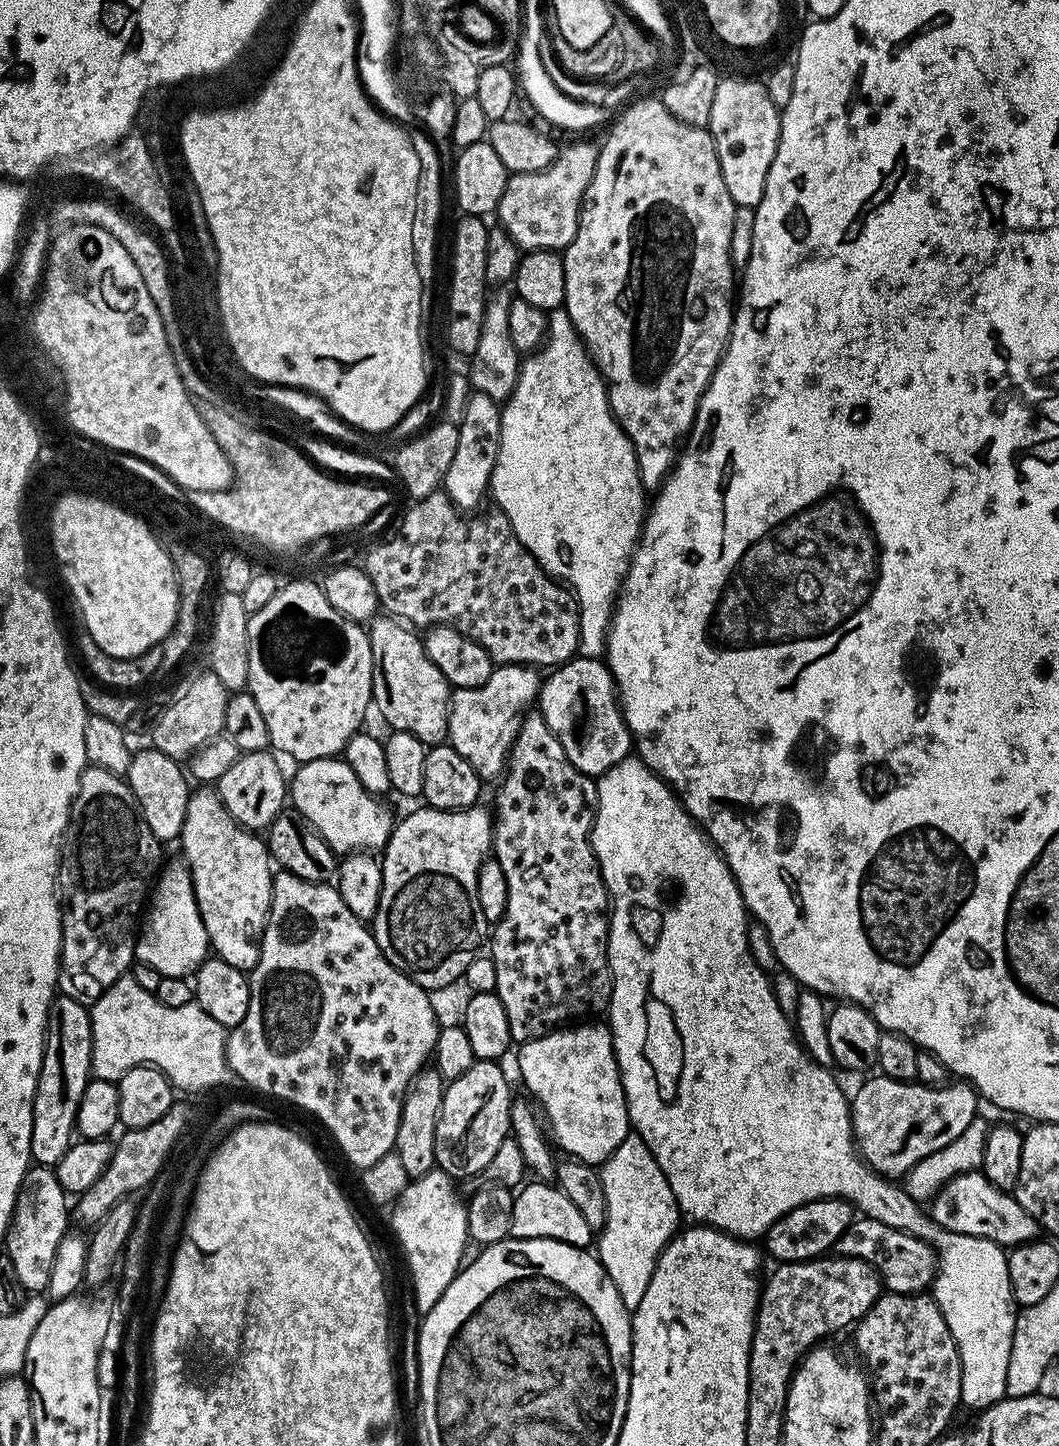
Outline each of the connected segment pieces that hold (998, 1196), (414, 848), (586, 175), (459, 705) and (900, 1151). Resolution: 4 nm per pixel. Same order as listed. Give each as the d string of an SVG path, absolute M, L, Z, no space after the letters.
M980 1170L963 1172L961 1176L948 1181L931 1201L930 1216L947 1232L981 1236L1001 1246L1027 1244L1038 1236L1036 1220L1026 1210L1022 1210L1015 1195L1005 1189L995 1188Z
M420 806L417 812L412 812L409 816L404 816L395 821L392 829L392 836L382 849L382 894L378 898L378 910L370 921L370 931L372 937L378 942L382 954L389 962L396 967L402 974L409 976L414 983L422 986L426 990L432 988L448 988L455 980L459 981L463 977L466 966L481 951L480 943L485 943L486 933L490 925L484 919L482 906L478 902L478 870L484 865L484 861L489 859L490 853L494 848L494 816L481 806L465 808L462 812L443 812L437 808Z
M572 144L569 148L561 147L556 153L556 160L546 166L546 170L509 175L495 215L500 216L499 227L508 231L520 249L563 250L568 247L578 230L586 186L590 186L590 178L594 178L596 154L595 147L583 148L580 144Z
M502 664L493 667L490 678L486 678L482 686L452 688L452 697L448 700L447 743L474 766L474 774L478 774L481 781L496 782L503 777L520 723L537 703L541 683L541 673L535 667Z
M876 1074L873 1080L866 1081L857 1090L856 1097L853 1095L850 1100L852 1135L864 1163L873 1172L885 1178L906 1177L912 1168L922 1162L922 1158L930 1158L930 1154L950 1146L950 1142L954 1142L954 1138L958 1138L958 1134L962 1134L962 1130L966 1130L966 1126L977 1119L977 1093L964 1082L956 1082L953 1088L948 1087L892 1080L889 1076Z

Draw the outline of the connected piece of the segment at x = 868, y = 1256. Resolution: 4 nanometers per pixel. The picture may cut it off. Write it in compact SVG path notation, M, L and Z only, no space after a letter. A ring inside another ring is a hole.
M867 1218L853 1219L844 1231L838 1252L841 1256L858 1258L872 1264L881 1285L888 1292L920 1294L935 1281L938 1257L935 1248L927 1240L920 1240L913 1233L903 1232L894 1226L886 1226L877 1220ZM925 1287L925 1288L924 1288Z

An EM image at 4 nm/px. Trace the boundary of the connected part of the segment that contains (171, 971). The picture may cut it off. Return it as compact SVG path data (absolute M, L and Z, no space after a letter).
M176 858L161 867L146 904L146 915L136 938L136 960L146 966L154 966L161 977L188 978L209 959L210 945L202 914L194 894L194 882L188 864Z

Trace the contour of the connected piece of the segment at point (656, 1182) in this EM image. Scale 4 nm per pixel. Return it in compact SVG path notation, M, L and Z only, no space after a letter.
M640 1136L622 1138L618 1150L599 1165L598 1171L602 1190L606 1190L606 1222L598 1232L598 1259L622 1302L629 1310L635 1310L646 1295L646 1286L650 1286L656 1260L681 1227L680 1207L670 1182L666 1182L666 1174L662 1174L662 1166L658 1166L650 1146Z

